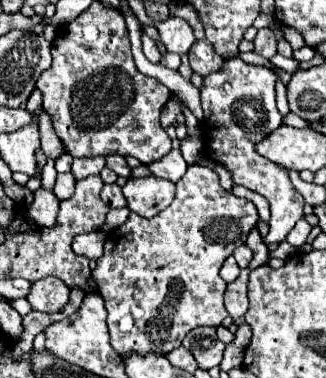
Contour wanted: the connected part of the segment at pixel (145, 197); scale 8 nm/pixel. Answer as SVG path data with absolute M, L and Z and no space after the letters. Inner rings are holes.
M157 176L129 178L123 186L123 196L127 198L127 208L131 212L153 218L173 202L175 184Z

